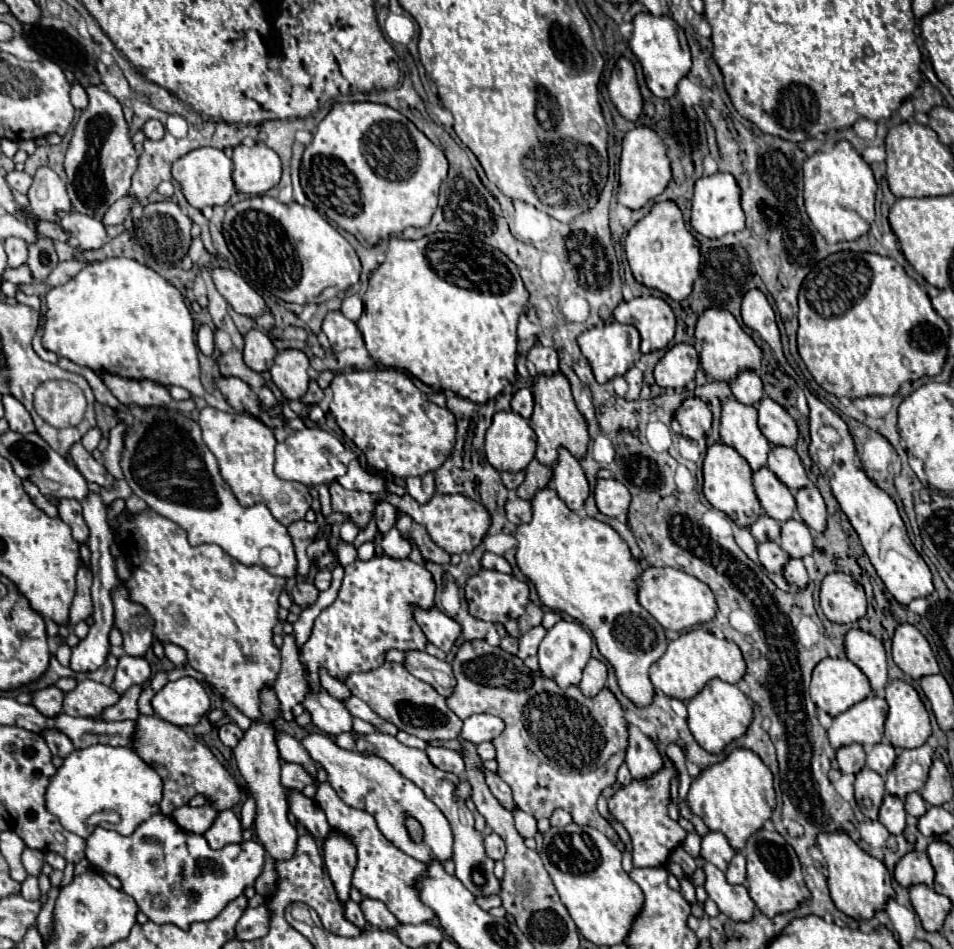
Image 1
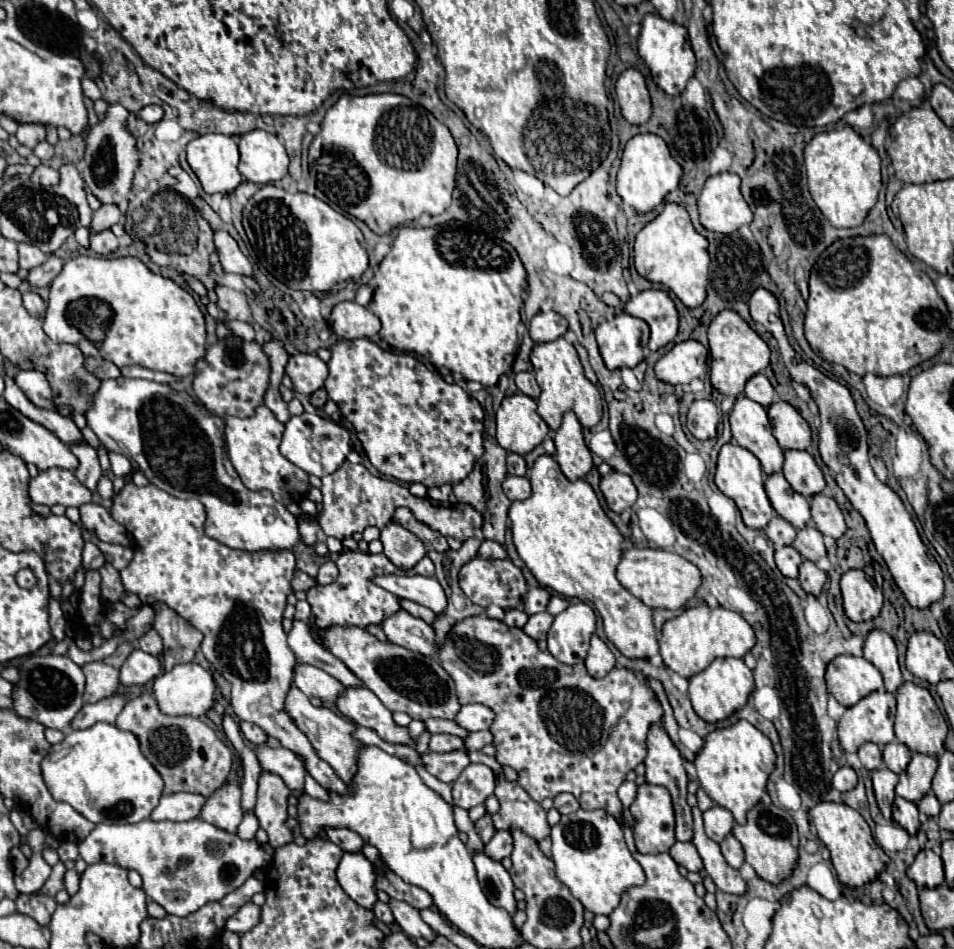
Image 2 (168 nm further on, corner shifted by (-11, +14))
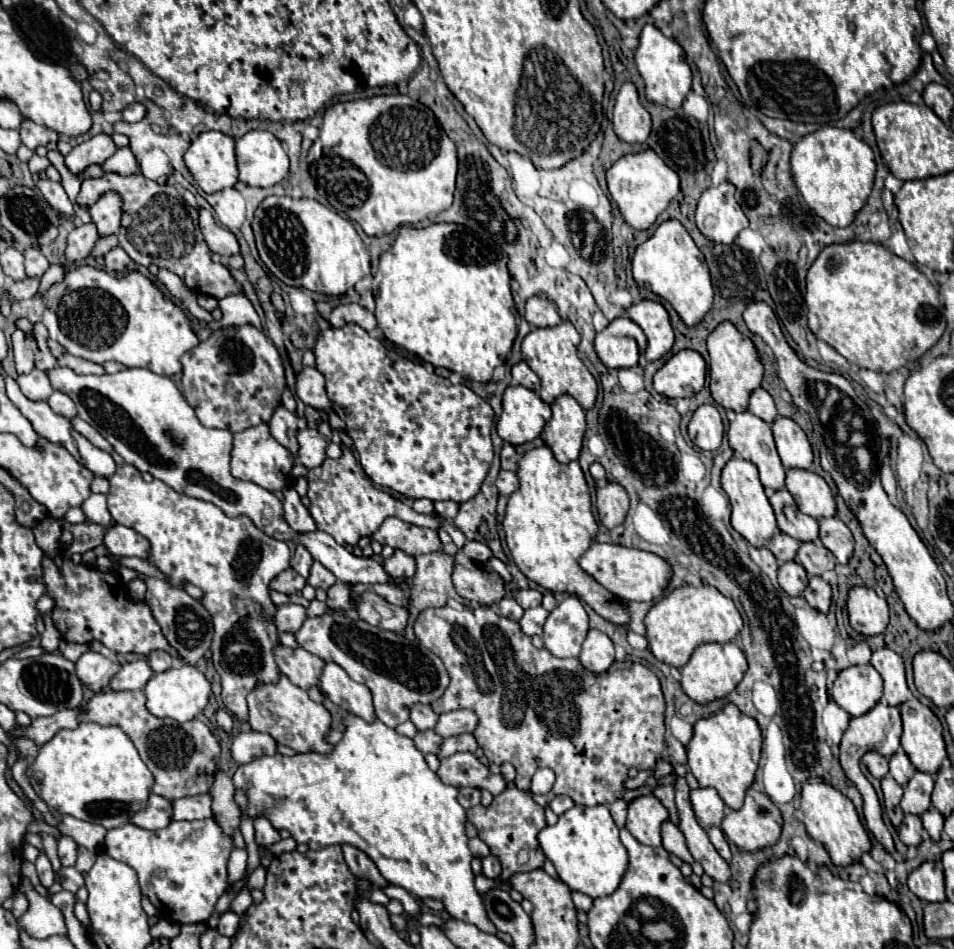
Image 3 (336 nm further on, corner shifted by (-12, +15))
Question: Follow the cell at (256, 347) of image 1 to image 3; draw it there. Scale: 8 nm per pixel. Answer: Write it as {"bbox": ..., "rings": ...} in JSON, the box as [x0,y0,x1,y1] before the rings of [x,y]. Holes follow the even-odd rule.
{"bbox":[269,405,299,459],"rings":[[[281,405],[281,407],[277,407],[277,411],[273,413],[273,417],[271,417],[271,421],[269,421],[269,429],[271,429],[271,435],[273,435],[285,449],[289,449],[289,453],[297,459],[299,441],[297,441],[295,433],[299,431],[299,419]]]}

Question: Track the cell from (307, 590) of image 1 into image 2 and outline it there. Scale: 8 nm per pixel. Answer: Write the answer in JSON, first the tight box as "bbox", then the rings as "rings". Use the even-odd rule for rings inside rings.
{"bbox":[292,570,316,592],"rings":[[[296,570],[296,574],[294,574],[294,580],[292,580],[292,588],[298,592],[298,590],[310,590],[312,586],[316,584],[316,580],[312,578],[312,576],[308,576],[306,572],[300,572],[300,570]]]}

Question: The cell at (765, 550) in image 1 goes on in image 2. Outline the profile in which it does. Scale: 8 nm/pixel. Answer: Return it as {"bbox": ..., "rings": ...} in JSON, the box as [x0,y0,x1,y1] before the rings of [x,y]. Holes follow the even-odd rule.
{"bbox":[774,546,802,578],"rings":[[[782,546],[776,550],[774,558],[776,558],[776,566],[784,576],[790,576],[790,578],[798,576],[798,566],[802,562],[802,556],[798,554],[798,550],[794,550],[792,546]]]}

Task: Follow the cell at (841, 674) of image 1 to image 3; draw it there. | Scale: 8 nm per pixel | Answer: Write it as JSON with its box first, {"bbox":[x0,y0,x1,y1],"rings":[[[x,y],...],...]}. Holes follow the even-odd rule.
{"bbox":[831,665,883,717],"rings":[[[853,665],[839,673],[831,697],[851,717],[873,709],[883,695],[883,679],[873,665]]]}

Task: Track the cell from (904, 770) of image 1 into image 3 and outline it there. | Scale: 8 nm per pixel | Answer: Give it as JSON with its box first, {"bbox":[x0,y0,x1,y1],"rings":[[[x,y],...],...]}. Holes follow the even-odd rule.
{"bbox":[901,771,933,815],"rings":[[[917,771],[915,777],[905,787],[905,795],[901,799],[903,813],[923,815],[931,807],[931,791],[933,791],[933,777],[929,773]]]}

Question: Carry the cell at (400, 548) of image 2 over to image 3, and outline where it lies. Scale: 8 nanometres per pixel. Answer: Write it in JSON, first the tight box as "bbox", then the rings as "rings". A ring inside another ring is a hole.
{"bbox":[383,549,415,579],"rings":[[[397,549],[395,555],[383,563],[383,569],[387,569],[391,579],[411,579],[415,573],[415,559]]]}

